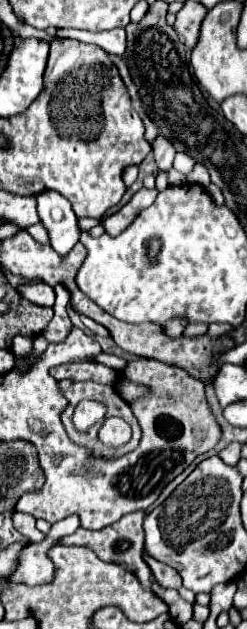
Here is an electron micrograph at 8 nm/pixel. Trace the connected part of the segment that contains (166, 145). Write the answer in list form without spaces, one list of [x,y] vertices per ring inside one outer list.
[[[158,136],[158,138],[154,140],[152,154],[154,154],[156,164],[158,164],[160,170],[166,172],[166,170],[172,168],[172,162],[174,162],[174,154],[176,154],[176,150],[174,150],[174,146],[172,146],[168,140],[162,140],[162,136]]]

